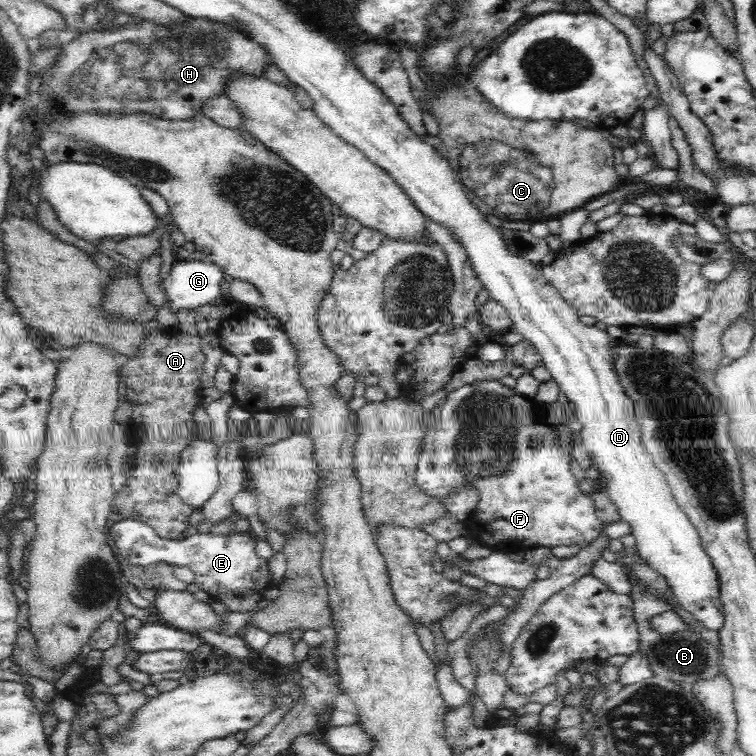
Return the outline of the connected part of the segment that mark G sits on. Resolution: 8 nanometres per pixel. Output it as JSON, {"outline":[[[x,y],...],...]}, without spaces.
{"outline":[[[178,259],[174,264],[172,273],[162,285],[166,291],[166,301],[169,300],[171,309],[189,308],[204,309],[214,299],[220,298],[220,284],[225,280],[225,273],[222,268],[210,260],[197,261],[194,259]]]}

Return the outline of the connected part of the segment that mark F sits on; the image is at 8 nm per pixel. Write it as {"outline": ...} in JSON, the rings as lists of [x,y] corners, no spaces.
{"outline":[[[498,380],[464,384],[447,393],[443,401],[427,413],[426,436],[420,444],[416,481],[430,497],[449,498],[459,488],[472,488],[478,502],[466,520],[468,536],[477,544],[510,553],[534,547],[578,546],[587,550],[603,534],[604,523],[595,515],[591,495],[584,494],[572,474],[568,450],[560,450],[555,431],[536,422],[532,399]]]}

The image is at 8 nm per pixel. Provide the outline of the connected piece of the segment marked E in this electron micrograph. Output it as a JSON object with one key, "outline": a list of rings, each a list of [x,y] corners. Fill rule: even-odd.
{"outline":[[[122,520],[110,529],[120,556],[137,566],[164,561],[169,565],[188,566],[194,574],[200,590],[208,592],[212,600],[224,603],[230,612],[248,612],[256,608],[270,585],[267,561],[256,556],[256,541],[248,534],[210,536],[194,534],[186,540],[164,540],[156,532],[138,520]]]}

